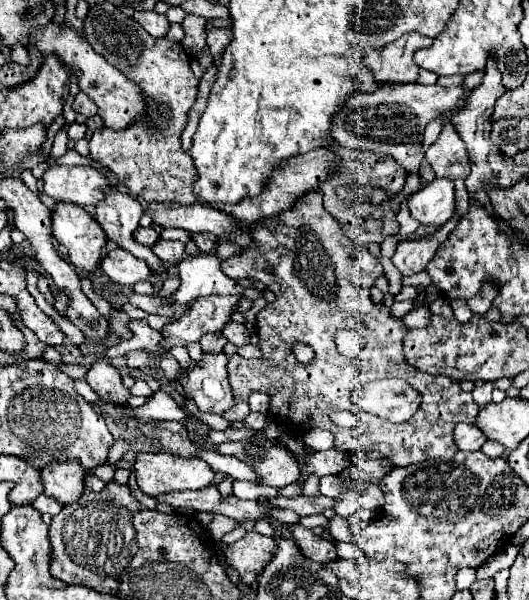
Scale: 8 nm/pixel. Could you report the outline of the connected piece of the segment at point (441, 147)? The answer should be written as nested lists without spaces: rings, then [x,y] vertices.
[[[444,121],[442,131],[434,145],[426,149],[426,161],[434,169],[436,177],[445,177],[454,181],[456,191],[456,209],[460,215],[466,215],[468,209],[468,191],[466,191],[466,177],[470,173],[470,160],[466,145],[456,131],[454,123]]]

